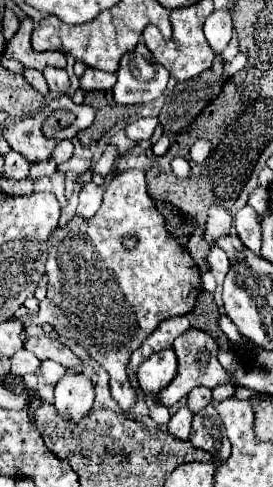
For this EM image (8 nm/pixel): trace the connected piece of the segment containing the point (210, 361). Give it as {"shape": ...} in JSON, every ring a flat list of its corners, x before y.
{"shape":[[189,328,187,332,183,332,175,342,173,342,173,350,177,354,177,360,179,360,179,374,175,376,175,380,163,390,159,392,159,400,167,406,173,406,177,404,183,396,187,396,195,386,207,386,207,388,215,388,219,384,231,384,233,378,231,374,219,364,217,360,217,352,219,352,219,346,217,342,203,330,199,328]]}

